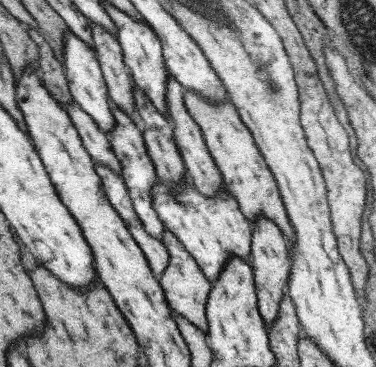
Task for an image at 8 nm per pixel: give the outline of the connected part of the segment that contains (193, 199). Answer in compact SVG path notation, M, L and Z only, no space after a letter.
M187 175L187 179L175 191L159 180L149 195L152 208L158 213L165 228L174 233L194 257L211 284L217 281L230 257L244 257L250 262L253 225L240 210L238 201L226 190L225 184L214 196L205 197Z

